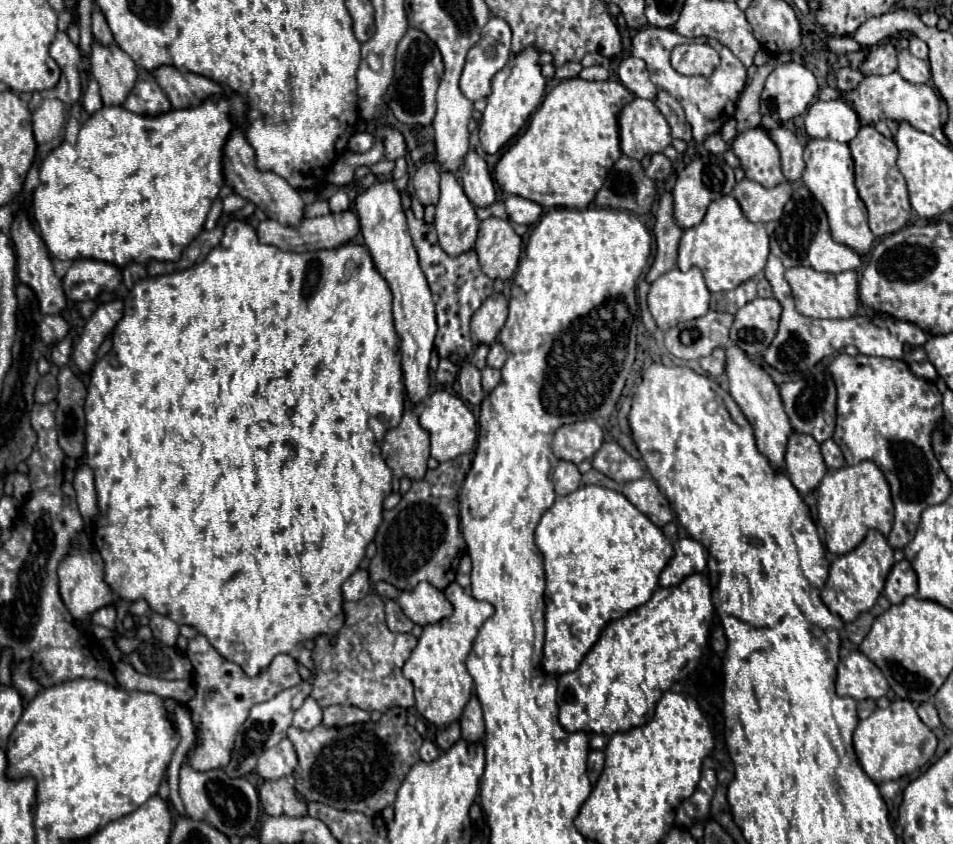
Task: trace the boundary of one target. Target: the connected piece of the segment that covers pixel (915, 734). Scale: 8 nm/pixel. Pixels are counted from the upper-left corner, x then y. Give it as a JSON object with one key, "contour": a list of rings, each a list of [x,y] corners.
{"contour":[[[897,699],[887,709],[873,711],[867,719],[863,719],[853,733],[853,747],[863,771],[875,781],[885,783],[909,775],[923,767],[933,755],[937,747],[935,733],[917,717],[917,711],[911,701]]]}

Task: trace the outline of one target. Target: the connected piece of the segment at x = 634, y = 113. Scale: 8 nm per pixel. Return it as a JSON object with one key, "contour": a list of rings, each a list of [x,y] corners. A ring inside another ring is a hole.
{"contour":[[[633,99],[623,107],[619,113],[619,129],[623,153],[639,161],[671,145],[671,129],[657,105],[649,99]]]}

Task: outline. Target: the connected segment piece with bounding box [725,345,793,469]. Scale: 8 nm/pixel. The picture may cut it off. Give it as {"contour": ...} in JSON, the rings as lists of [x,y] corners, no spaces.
{"contour":[[[737,345],[725,349],[725,375],[729,379],[731,397],[735,399],[735,403],[739,405],[739,409],[743,411],[743,415],[747,417],[747,421],[755,431],[759,451],[771,461],[773,467],[781,469],[785,465],[785,441],[789,439],[793,427],[789,425],[789,417],[785,417],[779,387],[773,383],[771,375],[767,375],[767,371],[761,365],[753,363],[747,357],[747,353]]]}

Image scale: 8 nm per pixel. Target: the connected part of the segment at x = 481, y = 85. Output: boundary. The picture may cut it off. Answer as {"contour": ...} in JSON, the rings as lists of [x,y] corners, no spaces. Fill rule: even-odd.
{"contour":[[[491,17],[481,31],[481,39],[467,53],[463,67],[461,91],[471,101],[483,99],[491,93],[491,81],[509,61],[511,29],[499,17]]]}

